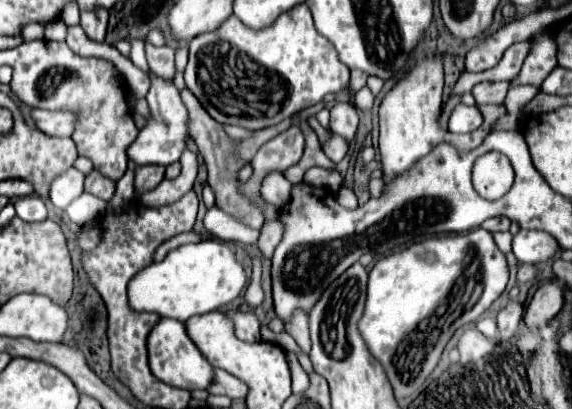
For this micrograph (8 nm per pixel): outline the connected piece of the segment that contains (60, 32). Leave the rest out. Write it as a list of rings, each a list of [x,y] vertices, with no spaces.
[[[57,22],[57,24],[45,26],[45,38],[47,38],[47,40],[65,40],[65,36],[67,36],[65,24]]]

